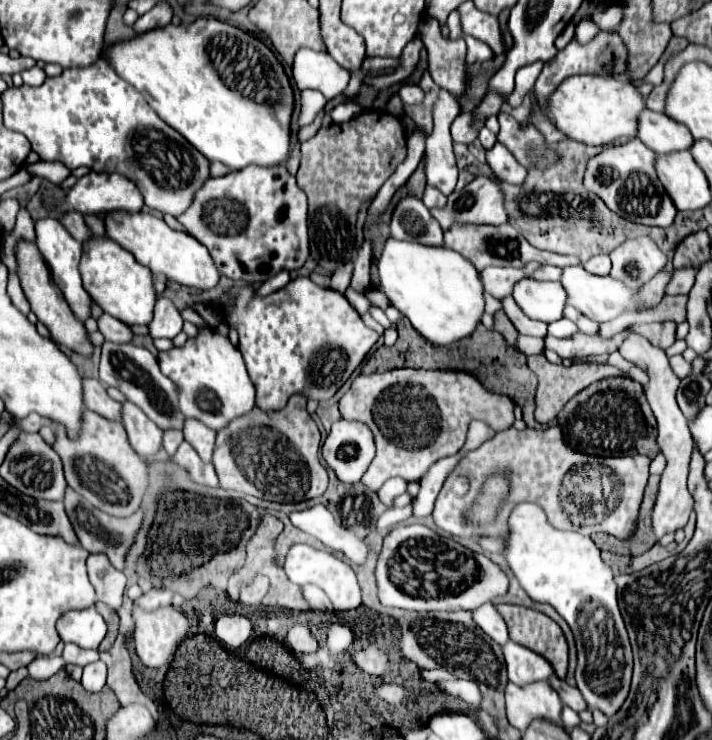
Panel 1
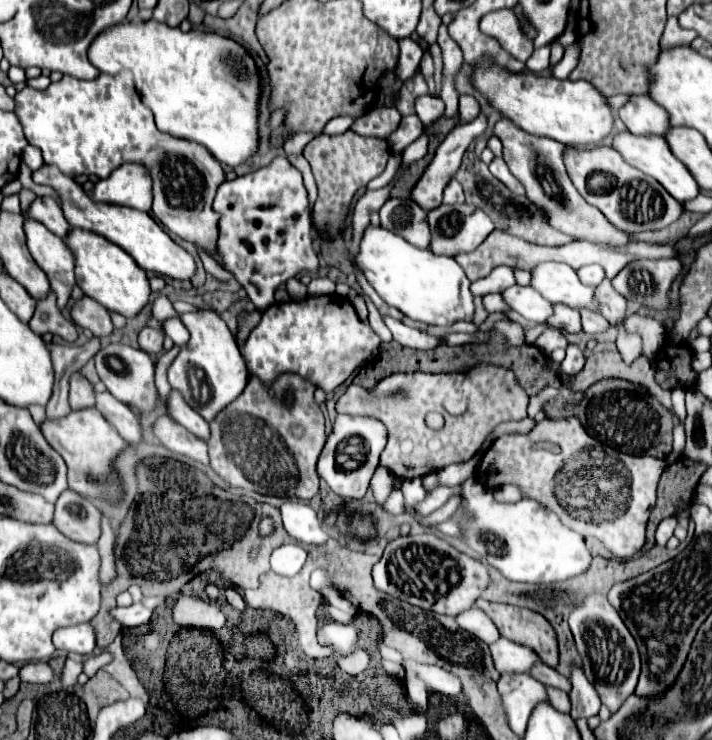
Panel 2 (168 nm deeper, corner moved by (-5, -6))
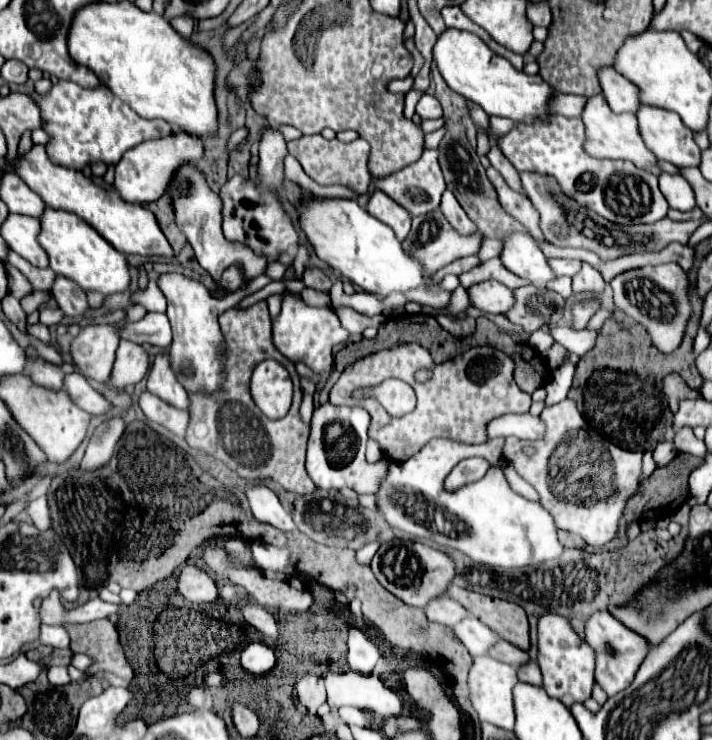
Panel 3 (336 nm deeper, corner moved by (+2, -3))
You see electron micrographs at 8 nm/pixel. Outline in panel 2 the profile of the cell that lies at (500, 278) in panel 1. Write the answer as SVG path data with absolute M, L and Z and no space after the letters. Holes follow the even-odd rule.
M498 266L486 278L472 282L470 290L472 290L474 296L484 296L484 294L490 294L490 292L502 292L502 290L514 286L514 284L516 284L516 280L514 280L512 268L510 266Z

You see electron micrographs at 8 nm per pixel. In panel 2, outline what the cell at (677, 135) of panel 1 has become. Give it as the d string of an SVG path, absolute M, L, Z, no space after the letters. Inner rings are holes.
M628 94L628 102L618 110L618 116L634 134L664 136L666 128L670 128L664 108L648 94Z

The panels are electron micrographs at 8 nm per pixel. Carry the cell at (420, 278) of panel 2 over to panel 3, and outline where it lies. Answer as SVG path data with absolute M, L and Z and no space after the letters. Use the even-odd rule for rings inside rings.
M321 199L305 201L301 209L301 227L315 249L315 255L329 263L337 273L351 279L357 287L367 293L389 297L391 293L405 293L415 287L437 285L443 291L453 291L459 287L457 275L445 275L439 283L425 275L423 263L415 261L403 251L401 241L395 237L389 225L371 217L365 209L357 205L355 199Z

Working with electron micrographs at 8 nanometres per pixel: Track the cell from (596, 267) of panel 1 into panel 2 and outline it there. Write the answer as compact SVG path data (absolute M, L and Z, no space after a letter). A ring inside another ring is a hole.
M590 264L590 266L582 266L578 270L578 276L582 278L584 284L590 284L590 286L598 286L602 280L604 280L604 272L600 266L596 264Z

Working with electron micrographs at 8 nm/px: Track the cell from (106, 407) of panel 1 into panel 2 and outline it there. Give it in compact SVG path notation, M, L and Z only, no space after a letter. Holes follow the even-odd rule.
M72 372L70 374L68 402L70 402L72 410L94 406L94 388L84 376L80 376L80 372Z

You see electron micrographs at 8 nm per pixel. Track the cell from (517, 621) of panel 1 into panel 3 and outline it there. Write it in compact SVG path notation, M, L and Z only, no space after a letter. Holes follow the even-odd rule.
M451 585L447 593L455 601L459 601L471 615L475 615L481 623L499 633L505 641L517 645L523 651L529 651L529 619L521 605L479 595L455 585Z

